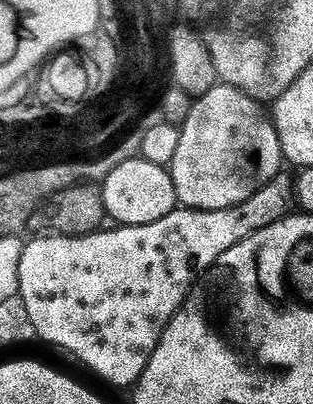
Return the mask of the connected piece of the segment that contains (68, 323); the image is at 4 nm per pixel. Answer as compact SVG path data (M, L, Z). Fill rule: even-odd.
M280 172L261 184L257 192L245 196L241 204L229 208L193 208L176 205L167 215L151 223L120 225L112 231L94 230L81 236L68 234L41 234L31 236L23 243L17 266L18 297L25 304L30 323L39 342L68 350L79 362L92 370L96 379L114 383L132 383L139 380L161 332L169 320L183 307L191 285L199 274L210 271L222 254L233 244L253 236L257 228L265 228L281 220L293 210L293 178Z

